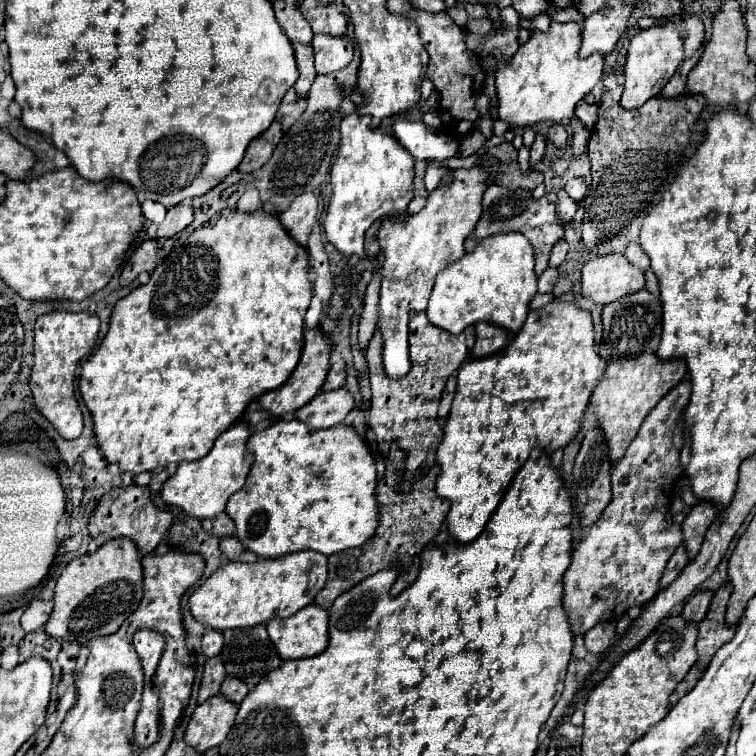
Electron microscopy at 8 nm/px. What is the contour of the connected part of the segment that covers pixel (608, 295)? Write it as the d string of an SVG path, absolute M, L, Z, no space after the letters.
M594 255L582 267L582 297L596 305L604 307L624 295L632 295L632 291L640 291L640 287L644 287L644 273L630 265L624 255Z

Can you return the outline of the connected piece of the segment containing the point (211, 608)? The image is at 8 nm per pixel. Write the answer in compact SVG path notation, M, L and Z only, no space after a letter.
M300 551L280 559L258 559L256 563L232 563L218 567L188 599L192 617L204 627L226 631L254 627L274 617L290 617L310 605L328 577L328 559L316 551Z

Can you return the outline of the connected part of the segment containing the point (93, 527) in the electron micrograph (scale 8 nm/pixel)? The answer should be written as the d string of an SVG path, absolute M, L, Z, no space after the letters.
M128 485L128 487L112 489L98 501L98 507L90 517L88 531L98 547L116 537L128 537L136 543L140 555L148 555L162 541L170 525L172 525L172 515L168 511L160 511L158 507L154 507L154 503L150 501L150 489Z

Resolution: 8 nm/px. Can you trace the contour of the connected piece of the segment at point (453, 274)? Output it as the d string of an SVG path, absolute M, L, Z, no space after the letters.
M516 233L492 235L476 245L476 251L464 255L438 275L426 315L432 325L454 335L480 321L518 333L536 295L536 279L534 253L528 239Z

